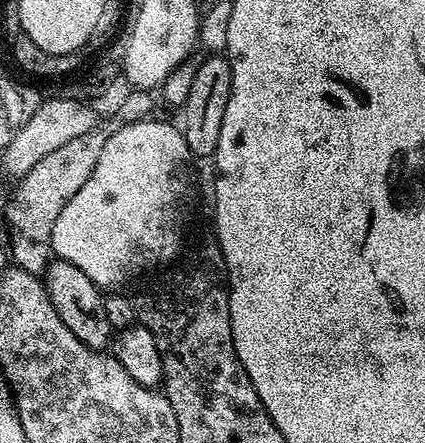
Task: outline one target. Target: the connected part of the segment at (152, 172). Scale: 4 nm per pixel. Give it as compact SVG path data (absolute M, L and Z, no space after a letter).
M149 117L146 120L139 121L139 123L124 125L119 132L108 138L107 145L100 151L100 159L96 162L92 175L88 177L88 181L85 181L84 185L77 190L76 195L64 206L52 228L51 252L57 258L68 261L76 269L80 269L80 273L84 273L84 277L88 277L88 281L92 281L99 289L125 288L122 286L133 275L140 274L145 267L150 267L153 263L166 263L169 259L176 258L175 260L177 260L179 258L178 250L182 247L182 230L186 227L186 210L190 207L190 162L192 162L192 156L188 145L184 143L184 137L178 132L177 126L173 122L165 123L164 120L156 118Z

